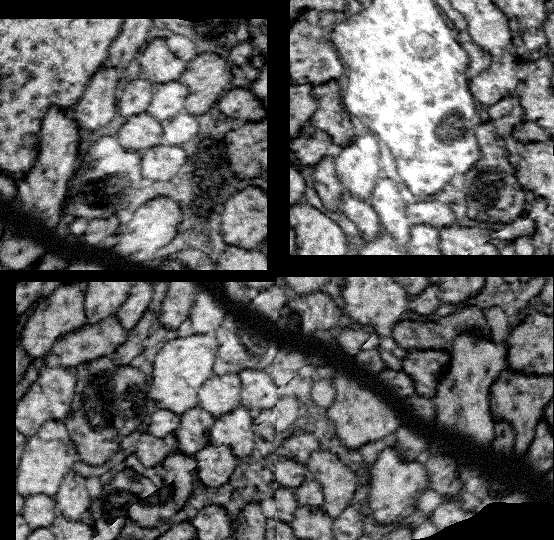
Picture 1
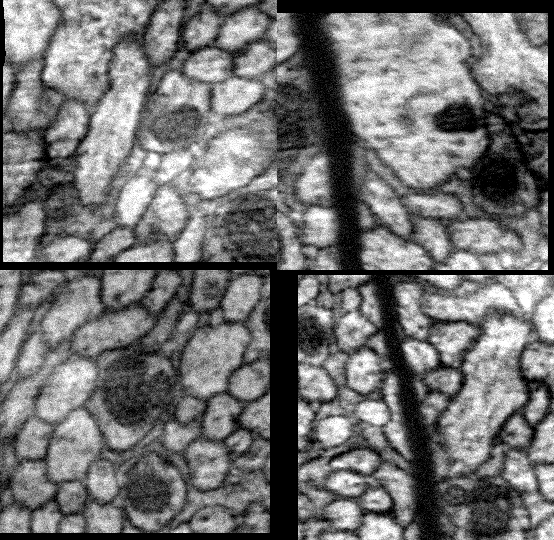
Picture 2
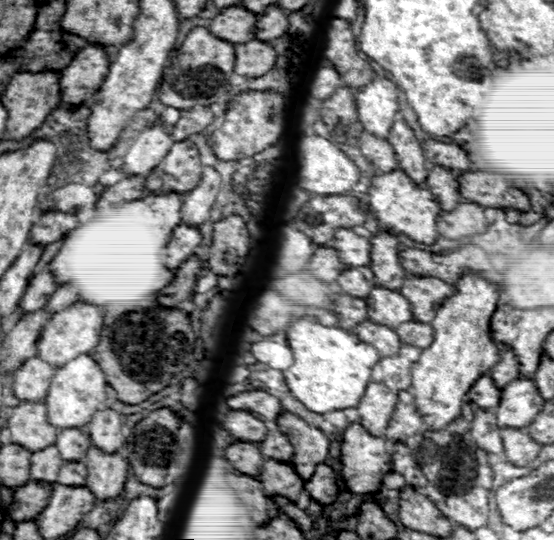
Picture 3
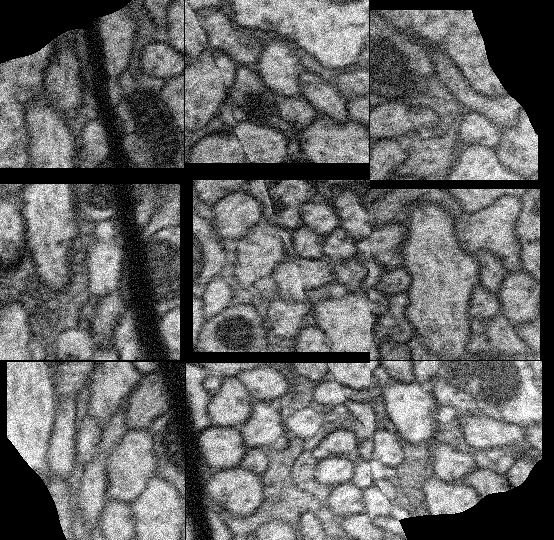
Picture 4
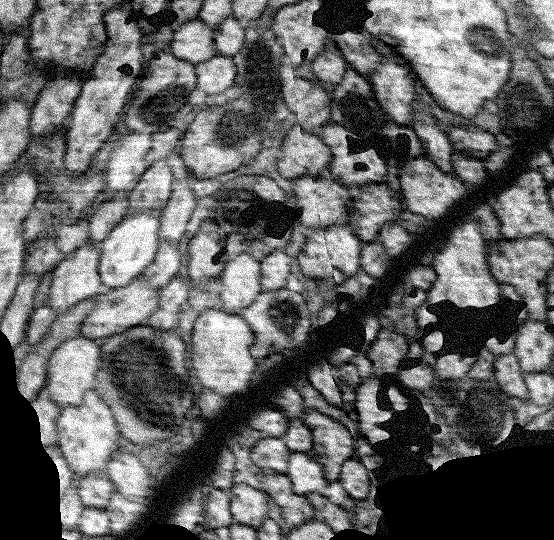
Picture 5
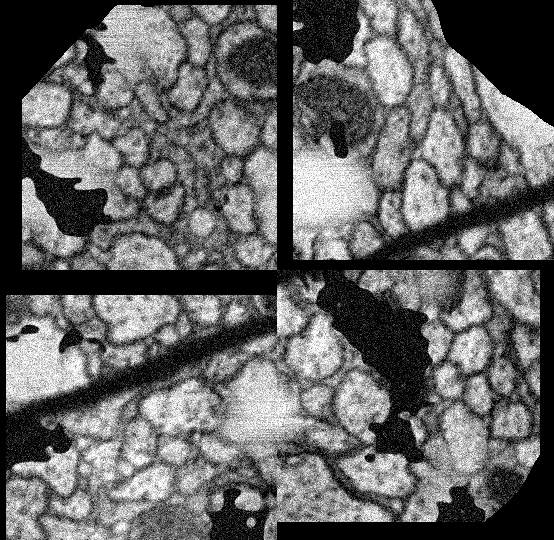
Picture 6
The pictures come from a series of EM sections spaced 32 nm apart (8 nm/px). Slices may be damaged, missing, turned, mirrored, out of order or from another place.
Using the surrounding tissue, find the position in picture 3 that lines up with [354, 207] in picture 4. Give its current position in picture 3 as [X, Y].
[391, 257]

